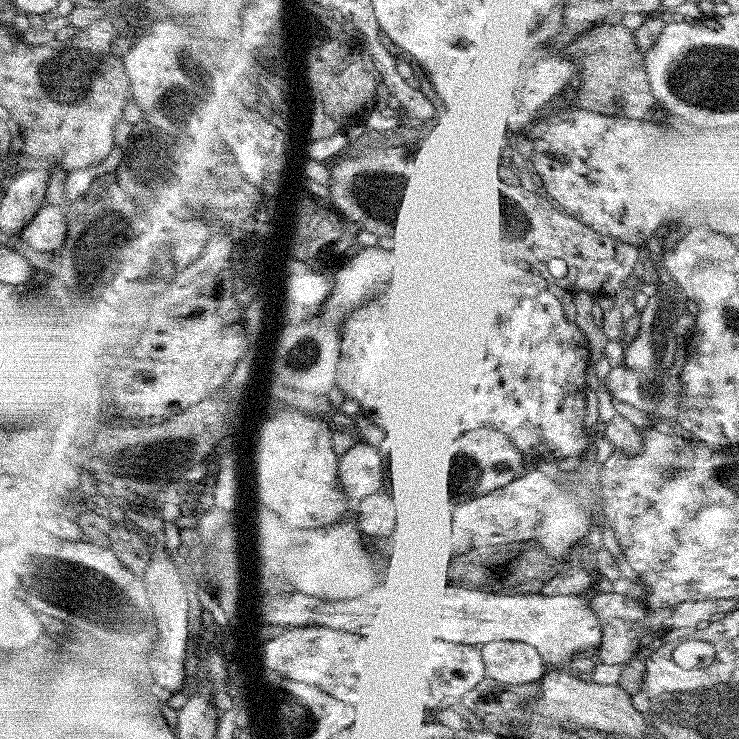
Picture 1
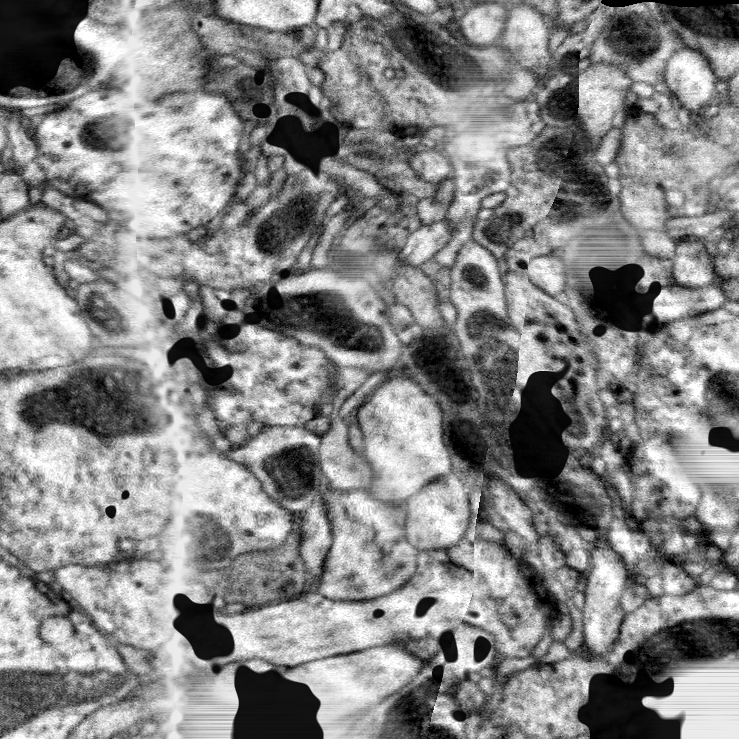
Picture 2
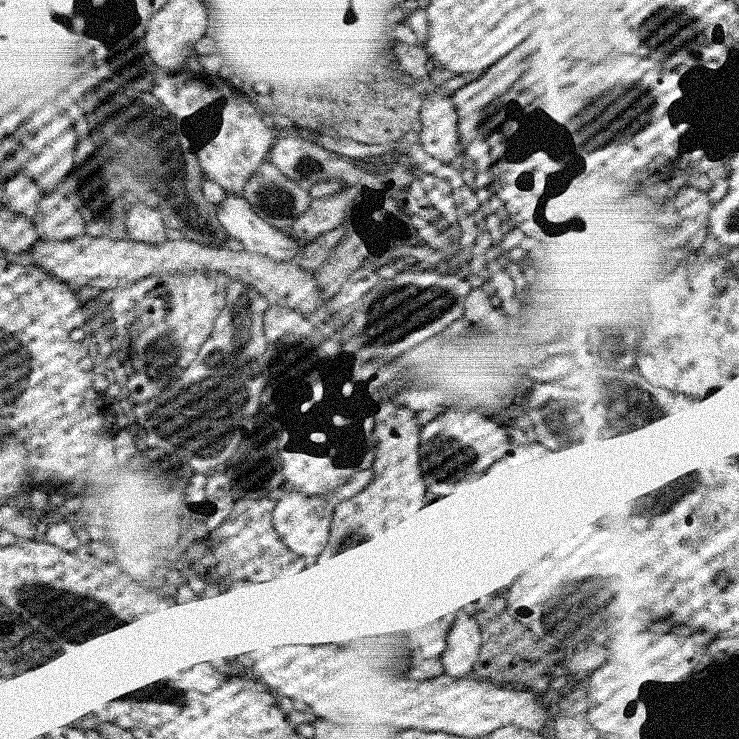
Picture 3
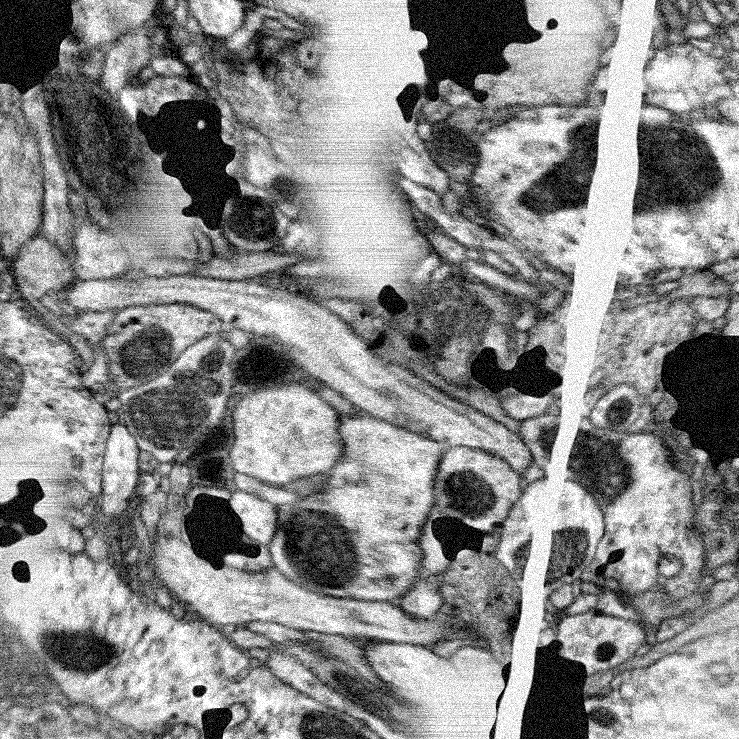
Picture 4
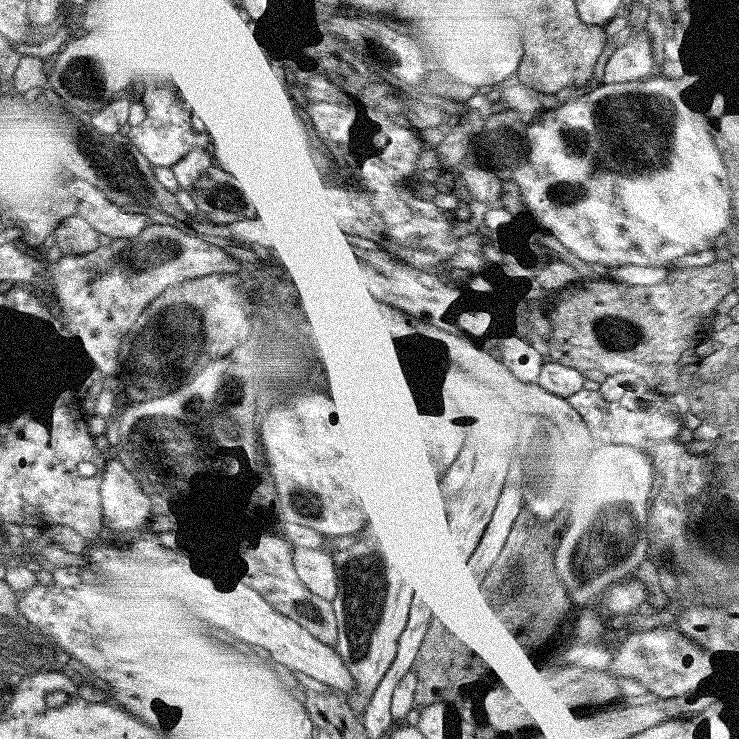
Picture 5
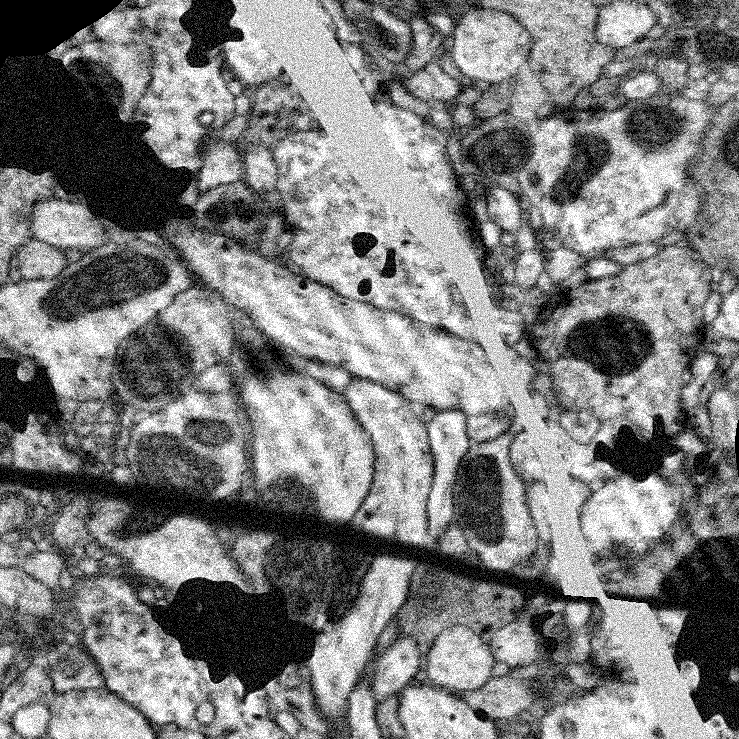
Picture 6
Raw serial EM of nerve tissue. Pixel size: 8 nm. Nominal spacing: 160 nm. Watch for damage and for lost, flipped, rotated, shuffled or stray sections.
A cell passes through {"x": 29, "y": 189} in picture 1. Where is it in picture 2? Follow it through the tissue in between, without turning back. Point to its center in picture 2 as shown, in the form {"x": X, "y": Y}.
{"x": 693, "y": 268}

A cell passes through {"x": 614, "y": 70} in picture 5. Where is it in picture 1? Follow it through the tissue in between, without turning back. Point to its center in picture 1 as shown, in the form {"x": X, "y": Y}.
{"x": 727, "y": 67}

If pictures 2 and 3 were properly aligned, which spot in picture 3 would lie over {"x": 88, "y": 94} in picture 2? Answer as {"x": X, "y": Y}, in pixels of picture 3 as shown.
{"x": 640, "y": 67}

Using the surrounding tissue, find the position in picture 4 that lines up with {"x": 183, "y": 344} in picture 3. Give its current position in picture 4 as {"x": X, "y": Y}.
{"x": 160, "y": 358}

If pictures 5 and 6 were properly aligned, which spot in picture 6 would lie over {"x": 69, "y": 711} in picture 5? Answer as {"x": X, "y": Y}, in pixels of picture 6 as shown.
{"x": 72, "y": 701}

